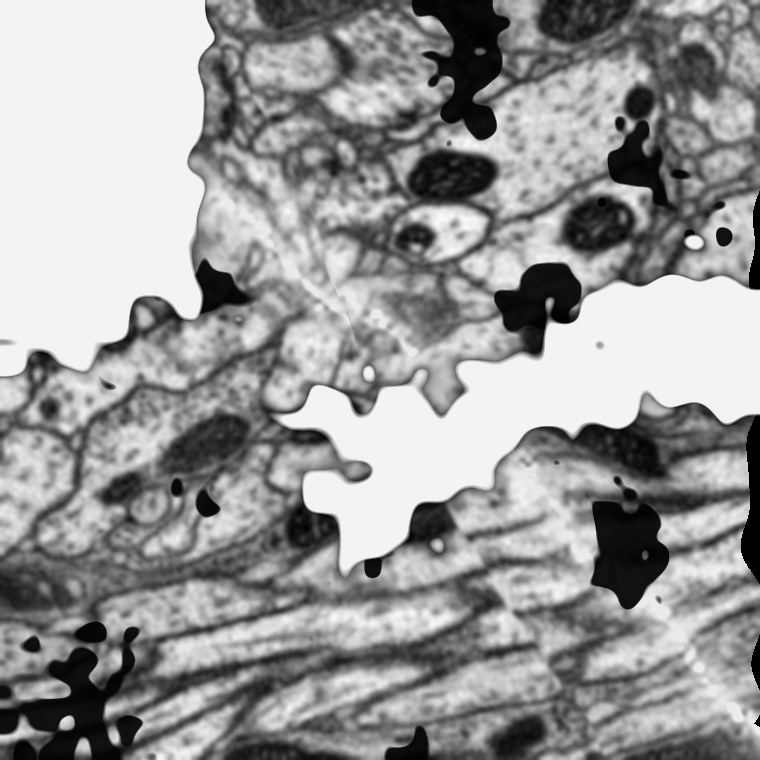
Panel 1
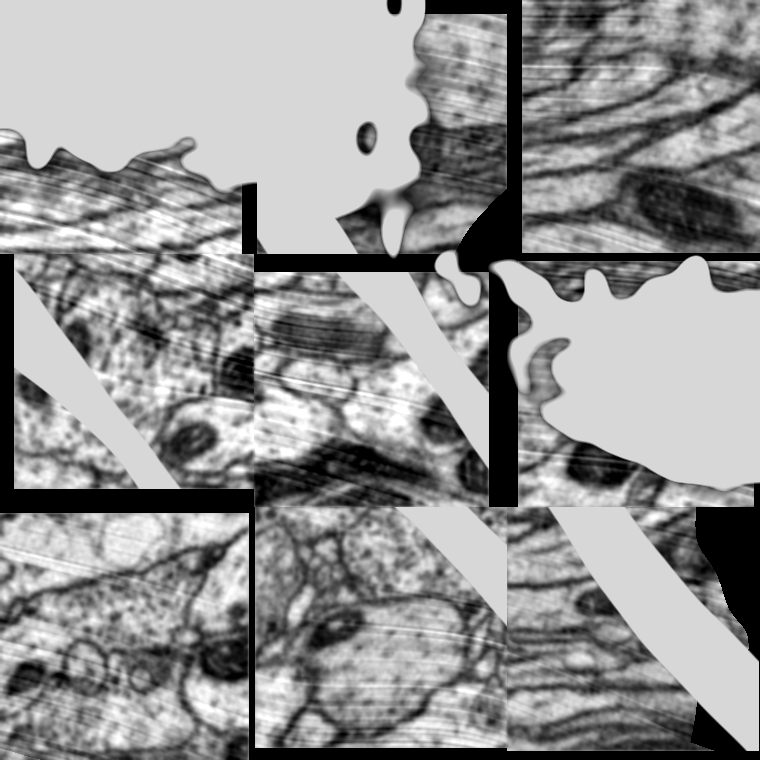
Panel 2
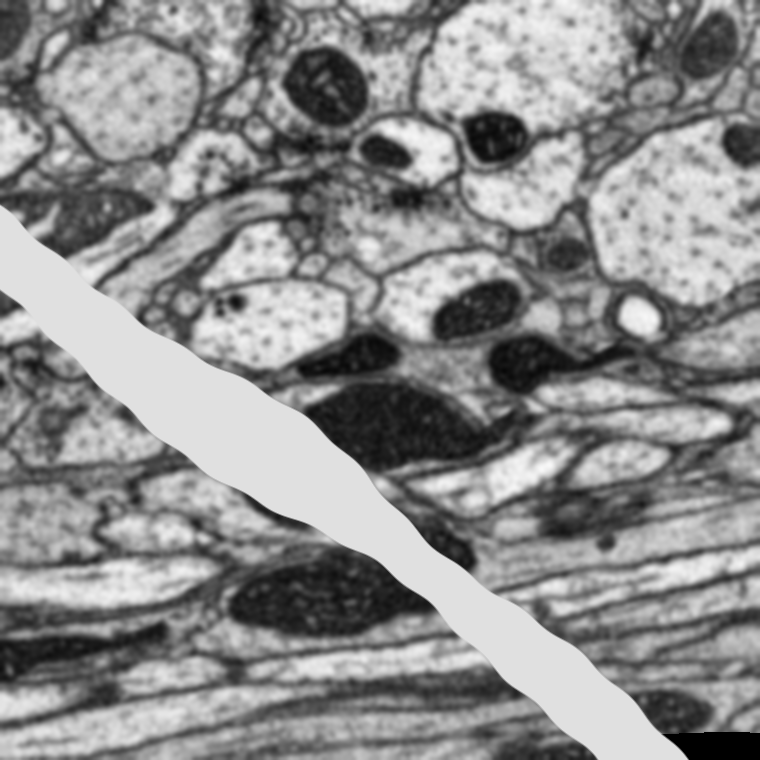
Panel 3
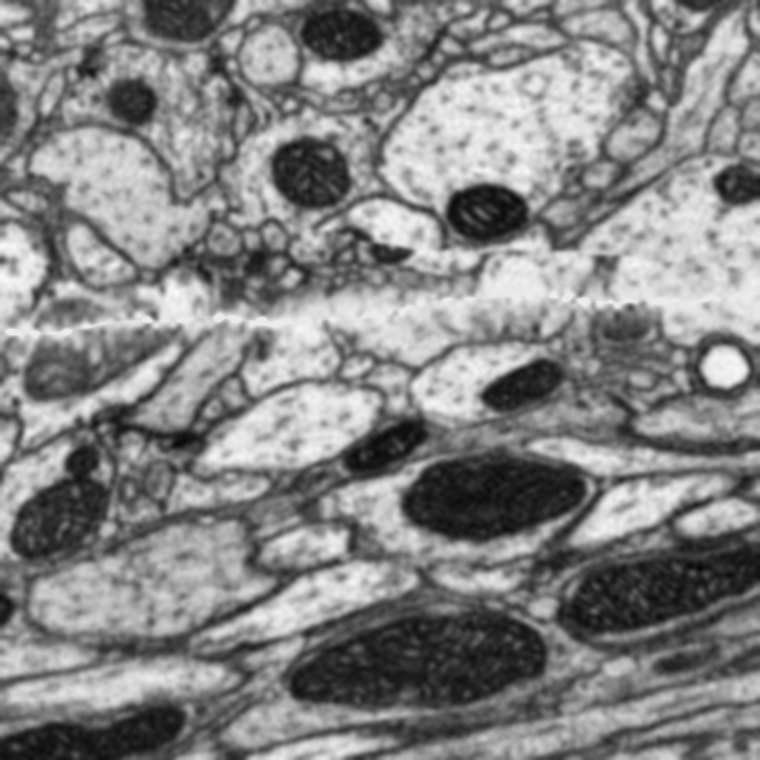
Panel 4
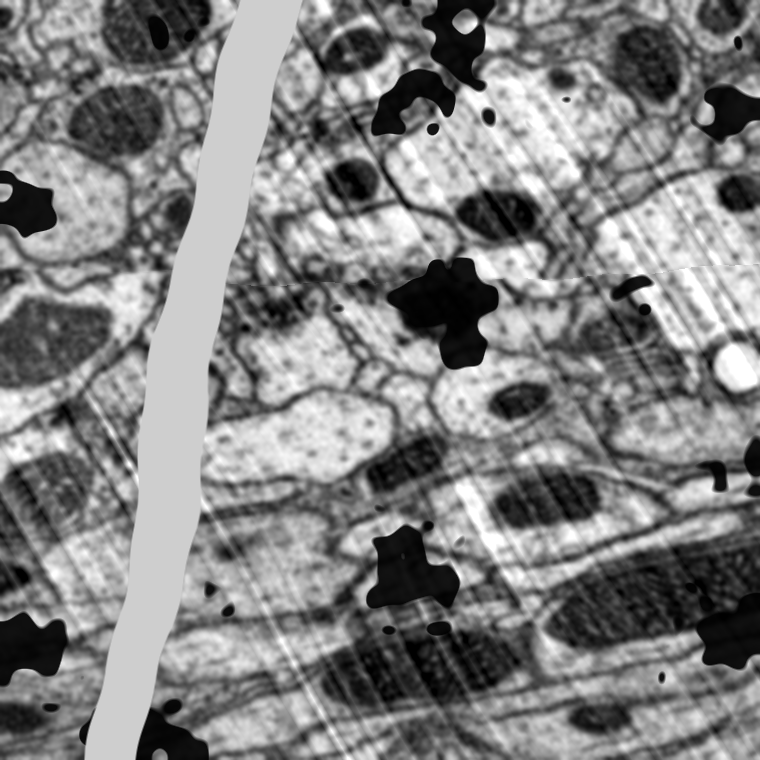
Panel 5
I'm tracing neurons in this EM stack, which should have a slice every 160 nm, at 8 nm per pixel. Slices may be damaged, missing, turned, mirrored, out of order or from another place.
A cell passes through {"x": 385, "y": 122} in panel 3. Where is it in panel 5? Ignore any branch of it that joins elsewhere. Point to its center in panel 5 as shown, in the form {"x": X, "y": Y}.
{"x": 395, "y": 236}

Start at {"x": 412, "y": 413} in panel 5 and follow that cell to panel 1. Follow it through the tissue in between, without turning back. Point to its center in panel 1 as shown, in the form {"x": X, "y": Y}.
{"x": 381, "y": 369}

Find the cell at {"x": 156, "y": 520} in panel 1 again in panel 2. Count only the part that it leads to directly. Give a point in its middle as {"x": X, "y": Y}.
{"x": 86, "y": 667}

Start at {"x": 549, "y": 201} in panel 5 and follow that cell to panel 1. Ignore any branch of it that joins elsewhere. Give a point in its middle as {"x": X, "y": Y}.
{"x": 517, "y": 152}

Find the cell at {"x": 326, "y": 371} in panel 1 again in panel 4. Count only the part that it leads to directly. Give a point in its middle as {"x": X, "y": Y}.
{"x": 294, "y": 353}

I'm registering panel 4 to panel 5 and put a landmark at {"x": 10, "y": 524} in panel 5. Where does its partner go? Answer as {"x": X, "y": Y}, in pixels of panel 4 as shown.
{"x": 20, "y": 557}

